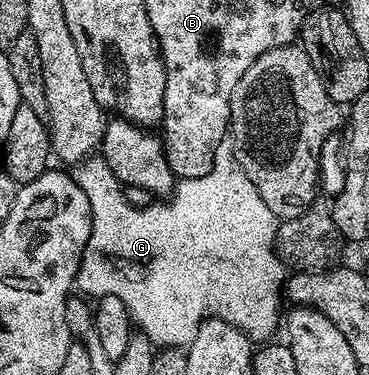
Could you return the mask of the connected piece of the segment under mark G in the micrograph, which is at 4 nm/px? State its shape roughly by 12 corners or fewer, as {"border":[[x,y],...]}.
{"border":[[223,140],[143,209],[102,156],[74,178],[74,288],[152,345],[219,317],[280,328],[277,219]]}

